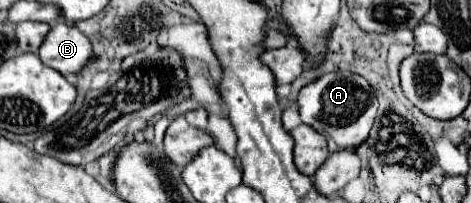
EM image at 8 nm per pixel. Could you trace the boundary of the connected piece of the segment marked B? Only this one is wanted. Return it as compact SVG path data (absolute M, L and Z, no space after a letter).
M58 22L46 34L38 56L46 66L66 76L76 74L88 62L88 58L92 56L92 46L76 26Z

